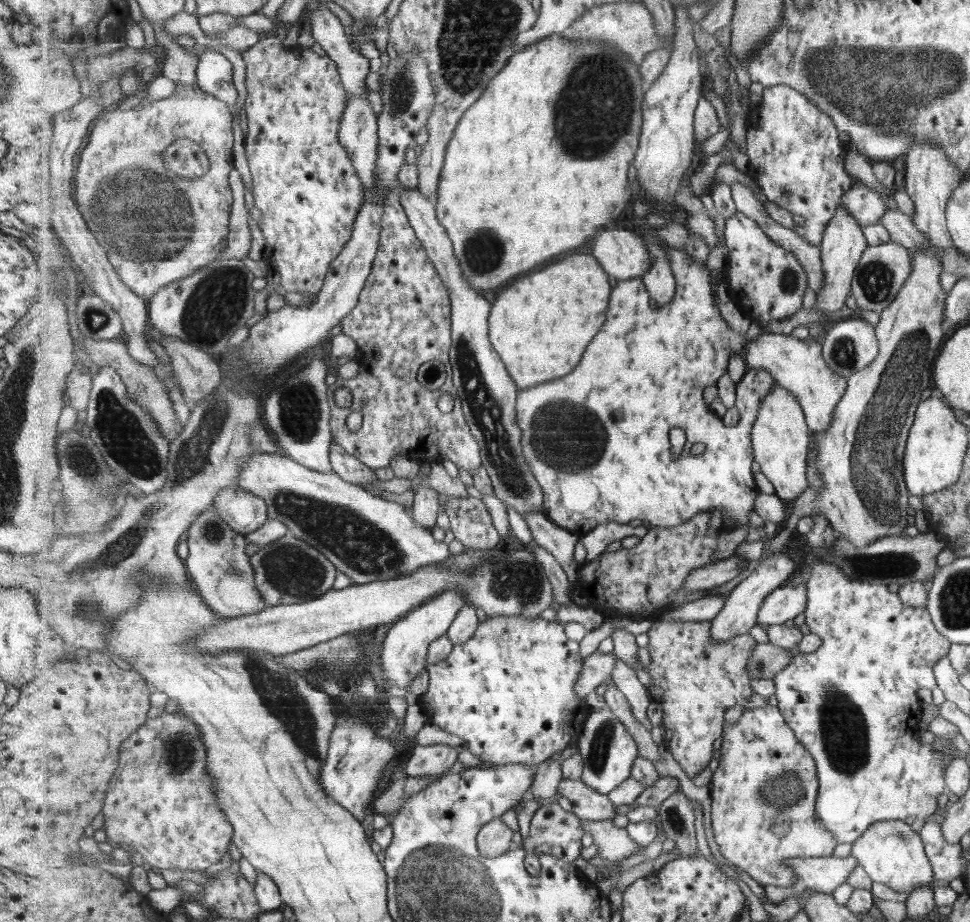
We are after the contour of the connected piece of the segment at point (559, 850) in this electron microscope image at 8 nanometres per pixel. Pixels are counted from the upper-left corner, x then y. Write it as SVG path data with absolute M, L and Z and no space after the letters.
M555 799L548 800L543 803L543 806L534 814L530 835L524 838L523 848L527 849L527 872L531 876L538 877L541 873L541 855L550 854L573 864L577 858L581 856L583 850L583 820L577 814L565 810Z

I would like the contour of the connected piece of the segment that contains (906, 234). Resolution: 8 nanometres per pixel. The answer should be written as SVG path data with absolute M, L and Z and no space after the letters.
M887 208L883 213L881 224L887 231L890 241L907 248L909 251L923 250L929 247L925 237L917 231L916 226L911 222L910 216L903 214L901 208Z

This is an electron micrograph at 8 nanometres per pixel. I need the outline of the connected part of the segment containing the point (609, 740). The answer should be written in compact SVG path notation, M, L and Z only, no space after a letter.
M608 704L598 712L589 712L583 724L582 734L575 745L585 758L582 782L588 788L607 795L632 777L633 765L640 757L640 748L635 737L630 734L627 726L619 720Z

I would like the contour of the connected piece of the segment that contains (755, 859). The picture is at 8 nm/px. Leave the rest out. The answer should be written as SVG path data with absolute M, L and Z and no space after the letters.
M766 704L763 707L754 707L744 710L744 713L735 722L735 724L725 724L724 736L721 745L721 755L719 762L713 766L713 776L710 782L711 791L711 825L714 833L714 841L719 846L719 851L725 860L731 862L735 868L745 871L749 876L753 877L763 886L793 886L798 881L798 874L789 867L787 862L793 858L819 858L829 857L833 854L833 850L837 848L837 835L827 830L826 825L819 818L816 810L816 802L819 800L820 778L817 775L816 760L814 755L803 746L803 743L796 737L795 732L787 725L786 719L778 707Z

